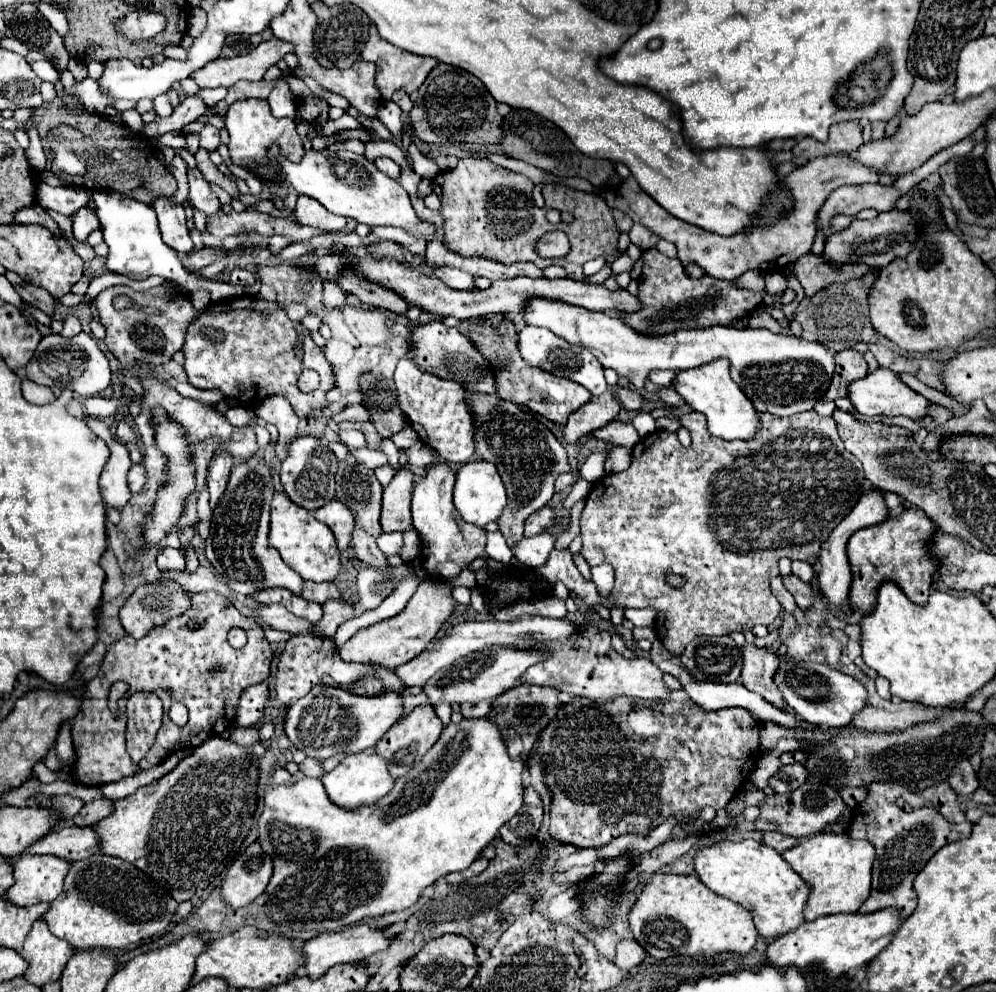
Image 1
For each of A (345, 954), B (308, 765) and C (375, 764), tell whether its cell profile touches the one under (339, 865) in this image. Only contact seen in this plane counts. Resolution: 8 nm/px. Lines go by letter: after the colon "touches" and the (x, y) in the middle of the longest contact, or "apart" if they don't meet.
A: touches (340, 929)
B: touches (312, 777)
C: touches (352, 809)

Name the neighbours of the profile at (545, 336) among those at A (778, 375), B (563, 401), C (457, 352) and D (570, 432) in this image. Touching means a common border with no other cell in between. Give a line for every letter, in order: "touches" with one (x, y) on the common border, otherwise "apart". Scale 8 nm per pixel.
A: touches (569, 342)
B: touches (548, 371)
C: apart
D: touches (599, 394)

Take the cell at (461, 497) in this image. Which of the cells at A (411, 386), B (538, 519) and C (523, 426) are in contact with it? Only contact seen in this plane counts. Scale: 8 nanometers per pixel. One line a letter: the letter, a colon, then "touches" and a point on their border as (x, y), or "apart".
A: touches (465, 462)
B: apart
C: touches (501, 479)

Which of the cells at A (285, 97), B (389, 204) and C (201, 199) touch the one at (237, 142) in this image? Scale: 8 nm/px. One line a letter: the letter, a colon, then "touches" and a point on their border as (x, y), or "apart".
A: touches (274, 115)
B: touches (283, 156)
C: apart

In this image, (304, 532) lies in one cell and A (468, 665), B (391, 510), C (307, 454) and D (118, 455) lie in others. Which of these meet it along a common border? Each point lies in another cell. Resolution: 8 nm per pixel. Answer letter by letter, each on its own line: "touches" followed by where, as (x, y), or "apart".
A: apart
B: apart
C: touches (296, 503)
D: apart

